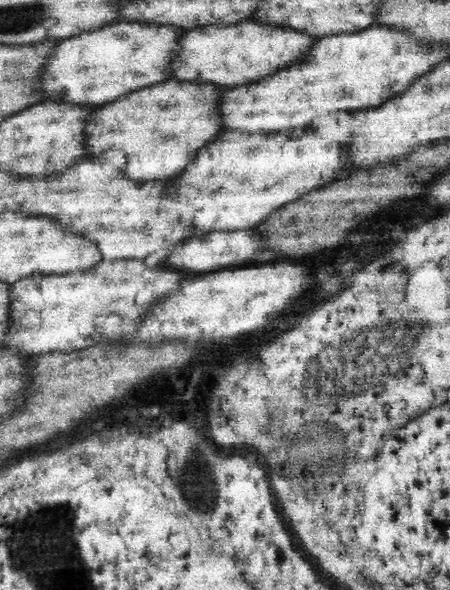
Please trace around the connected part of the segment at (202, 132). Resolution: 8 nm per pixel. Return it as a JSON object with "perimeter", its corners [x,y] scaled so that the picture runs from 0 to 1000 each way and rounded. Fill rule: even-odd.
{"perimeter":[[[371,134],[260,166],[220,183],[189,210],[198,264],[220,280],[251,280],[291,305],[358,305],[411,288],[438,254],[491,224],[491,153],[473,141]]]}

